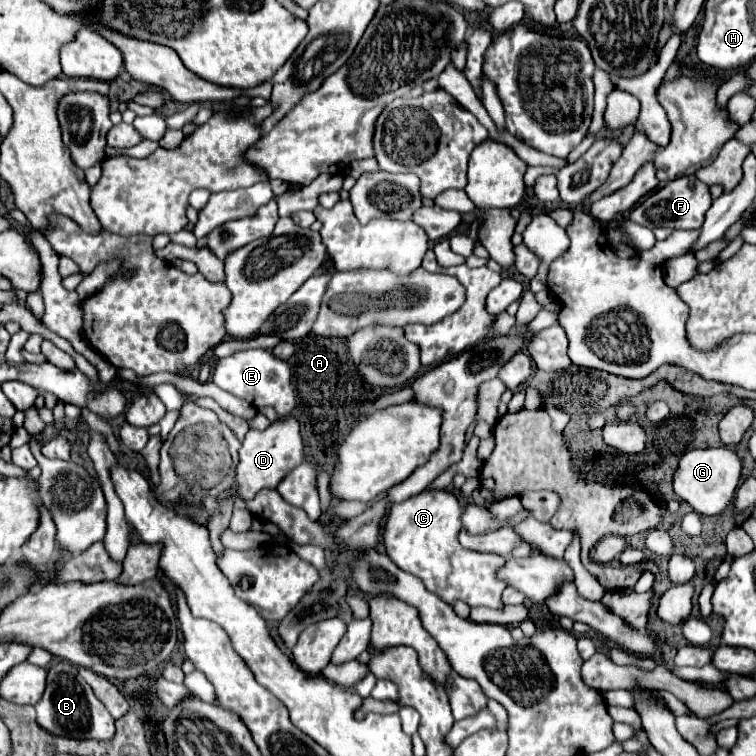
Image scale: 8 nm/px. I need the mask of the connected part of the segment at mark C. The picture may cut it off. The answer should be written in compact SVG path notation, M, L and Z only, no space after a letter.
M426 490L402 504L390 506L382 538L386 554L398 568L418 576L446 604L462 600L468 606L500 608L506 582L498 578L498 570L506 560L498 554L480 554L460 546L460 514L458 500L446 490Z

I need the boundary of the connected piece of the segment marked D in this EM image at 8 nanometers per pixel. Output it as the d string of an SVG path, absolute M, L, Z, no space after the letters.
M280 418L272 422L264 432L250 430L240 448L240 464L236 468L236 482L238 482L238 496L250 500L262 488L276 488L284 476L304 462L304 444L300 436L300 424L296 418Z

